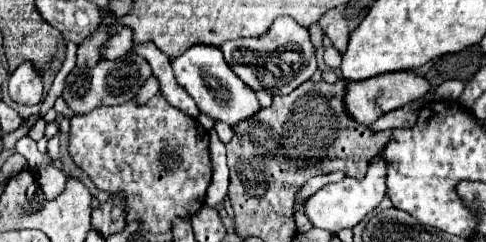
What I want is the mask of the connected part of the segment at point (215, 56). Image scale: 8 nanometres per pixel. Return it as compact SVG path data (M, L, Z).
M198 44L186 50L182 56L172 58L172 70L178 80L178 84L194 98L198 108L212 116L214 120L222 120L230 126L236 126L240 120L252 116L256 110L260 110L258 98L252 88L248 88L238 76L230 70L230 66L224 62L224 56L220 48Z

